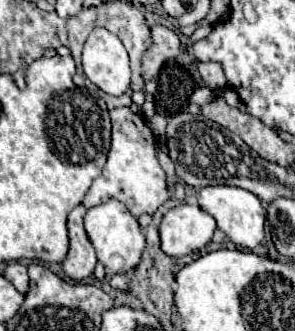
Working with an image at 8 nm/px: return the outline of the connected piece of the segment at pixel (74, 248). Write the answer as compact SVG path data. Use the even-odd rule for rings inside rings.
M77 206L71 210L67 228L69 228L69 254L63 260L63 270L71 280L83 280L93 274L97 256L93 250L93 244L85 232L83 218L85 218L85 206Z

